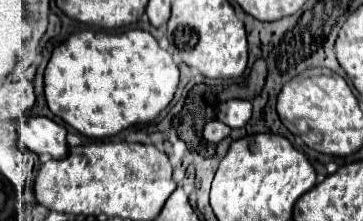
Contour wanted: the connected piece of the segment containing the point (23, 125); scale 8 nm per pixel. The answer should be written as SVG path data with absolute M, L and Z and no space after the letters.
M29 117L27 121L17 123L21 141L33 153L49 153L53 159L61 159L67 155L65 127L57 125L47 117Z

